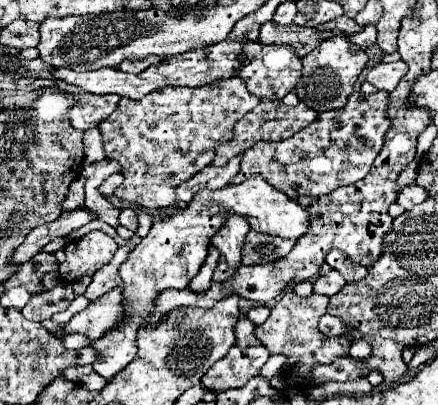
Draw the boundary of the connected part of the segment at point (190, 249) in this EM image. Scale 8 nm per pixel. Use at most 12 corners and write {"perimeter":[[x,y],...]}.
{"perimeter":[[256,175],[156,221],[120,267],[128,319],[92,345],[110,381],[168,287],[184,289],[234,213],[284,239],[308,211]]}

